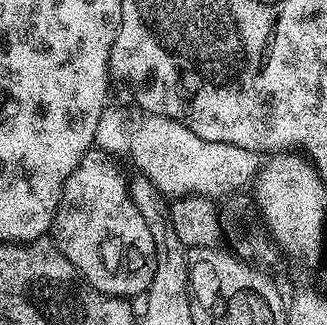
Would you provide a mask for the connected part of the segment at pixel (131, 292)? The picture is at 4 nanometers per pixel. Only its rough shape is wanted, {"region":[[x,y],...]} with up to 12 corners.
{"region":[[106,152],[64,182],[52,239],[91,288],[133,298],[156,246]]}

